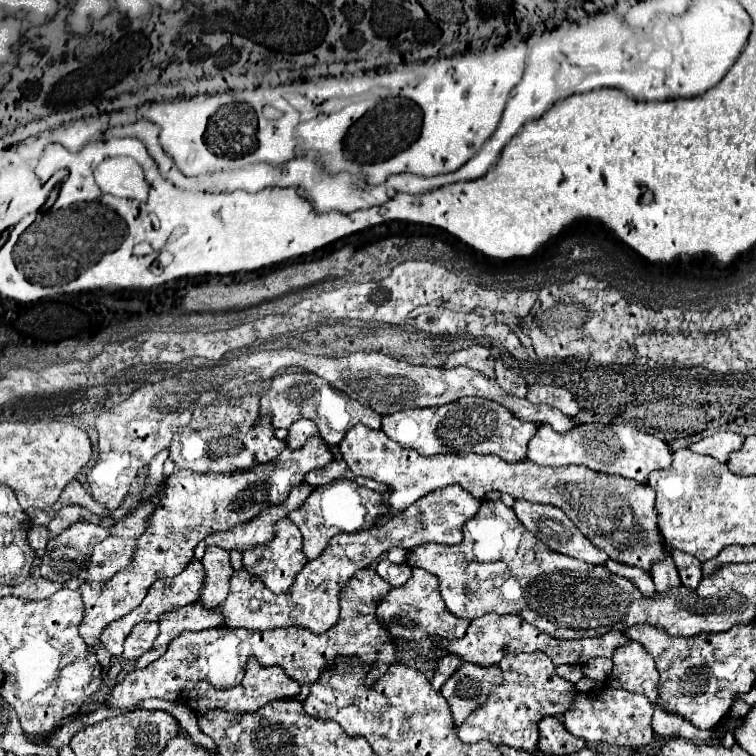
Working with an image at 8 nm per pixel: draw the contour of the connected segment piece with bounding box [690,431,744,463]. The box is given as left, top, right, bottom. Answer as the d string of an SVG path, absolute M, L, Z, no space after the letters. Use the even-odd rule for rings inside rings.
M722 431L722 433L716 433L716 435L710 435L710 437L704 437L700 439L698 443L692 443L690 449L694 453L702 453L702 455L710 455L722 463L728 461L730 453L738 451L744 443L744 437L740 437L738 433L732 433L732 431Z

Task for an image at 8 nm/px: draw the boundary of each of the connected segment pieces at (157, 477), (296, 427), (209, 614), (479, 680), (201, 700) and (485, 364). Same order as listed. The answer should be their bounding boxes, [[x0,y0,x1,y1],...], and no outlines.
[[142,449,168,501],[286,419,318,449],[136,603,224,669],[440,663,502,725],[188,659,300,715],[444,345,494,377]]

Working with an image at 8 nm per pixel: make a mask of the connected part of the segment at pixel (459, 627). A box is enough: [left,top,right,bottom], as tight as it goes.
[376,567,470,653]

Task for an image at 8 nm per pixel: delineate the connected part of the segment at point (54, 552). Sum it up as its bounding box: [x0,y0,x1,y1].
[40,521,110,581]

